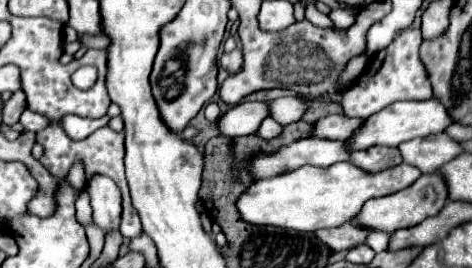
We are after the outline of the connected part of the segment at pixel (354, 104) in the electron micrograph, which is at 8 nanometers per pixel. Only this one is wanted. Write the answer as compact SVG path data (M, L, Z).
M405 29L395 37L395 41L389 47L375 53L371 57L371 61L367 63L365 71L343 93L341 105L343 105L345 115L365 119L395 101L431 99L431 83L429 83L427 71L419 59L419 45L421 45L421 31L419 29Z

